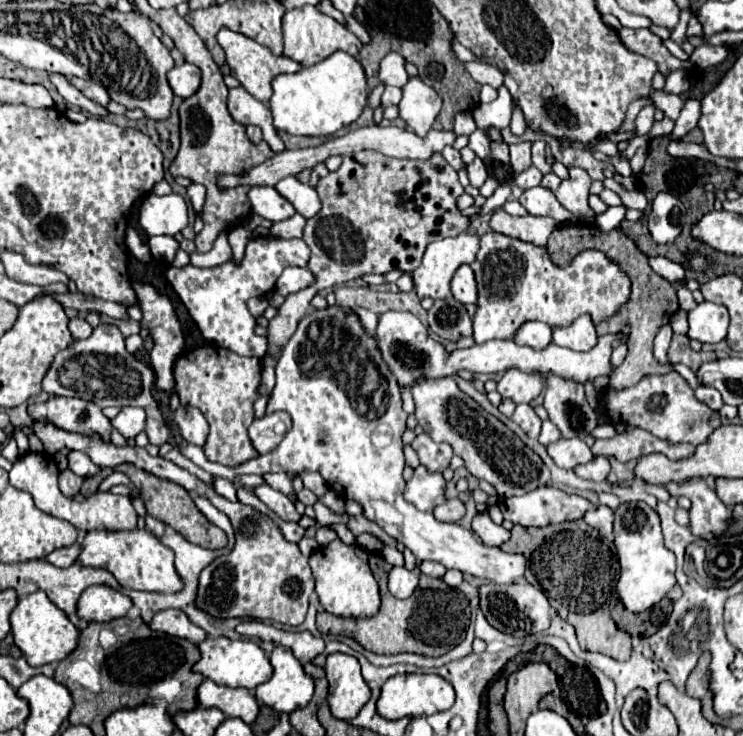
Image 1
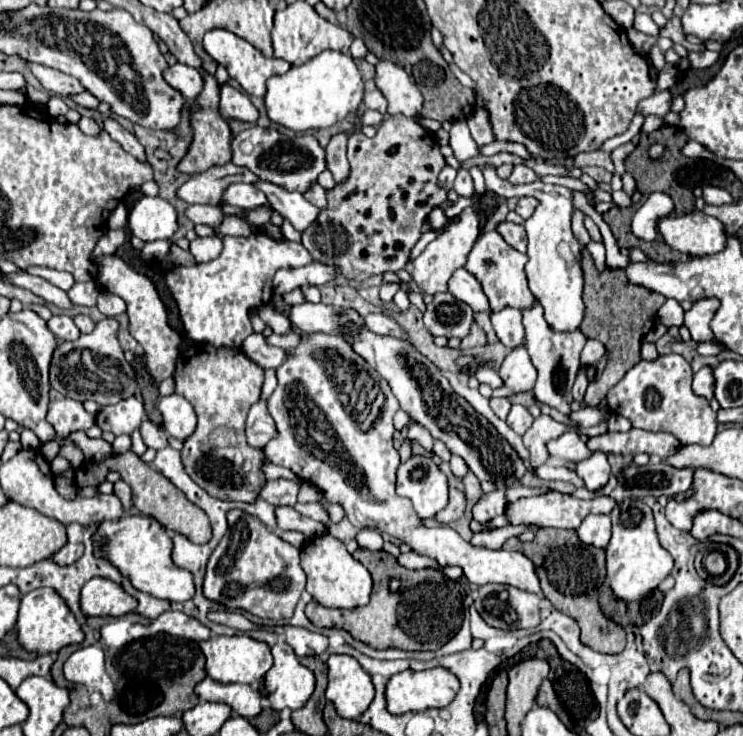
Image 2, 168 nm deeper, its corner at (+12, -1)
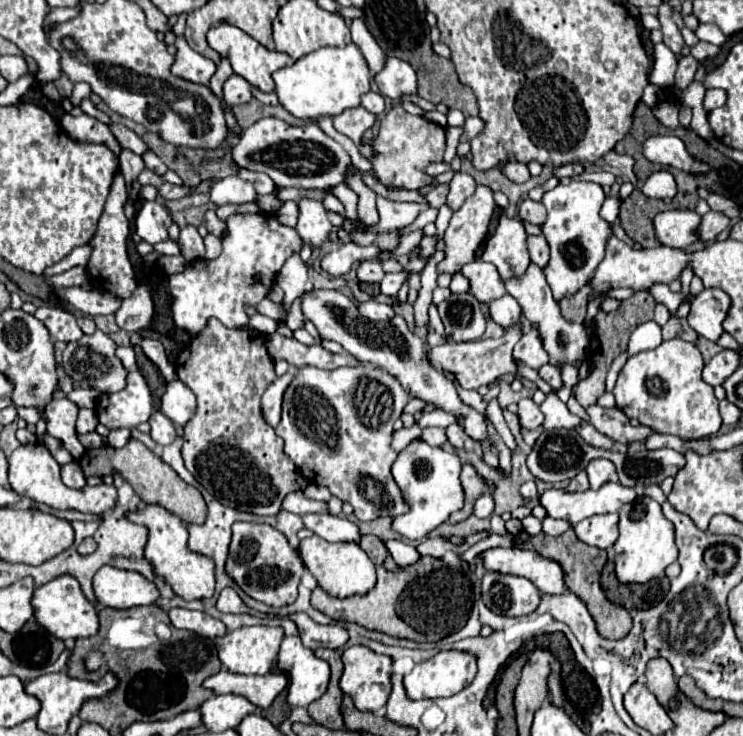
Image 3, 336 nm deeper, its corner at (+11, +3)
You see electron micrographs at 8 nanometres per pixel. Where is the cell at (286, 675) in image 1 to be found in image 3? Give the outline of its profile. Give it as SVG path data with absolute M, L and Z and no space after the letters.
M287 636L281 642L277 668L287 674L287 704L309 706L323 696L329 682L329 664L301 644L299 636Z

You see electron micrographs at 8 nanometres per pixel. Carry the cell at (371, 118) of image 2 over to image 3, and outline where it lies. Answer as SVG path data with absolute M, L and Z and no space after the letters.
M357 106L357 108L351 108L351 110L345 110L343 114L335 116L333 118L333 126L343 132L345 136L349 136L355 144L361 142L365 130L373 128L375 124L375 114L371 114L369 110L365 110L363 106Z

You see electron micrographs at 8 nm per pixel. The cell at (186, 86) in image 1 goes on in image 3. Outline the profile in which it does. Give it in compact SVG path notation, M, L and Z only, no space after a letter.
M181 16L179 22L173 26L175 34L177 34L177 40L175 40L177 54L175 54L175 64L171 66L171 72L173 72L173 76L179 76L193 84L209 84L209 78L215 74L217 68L209 58L205 58L189 48L189 44L183 38L183 30L181 30L183 20L185 20L185 16Z

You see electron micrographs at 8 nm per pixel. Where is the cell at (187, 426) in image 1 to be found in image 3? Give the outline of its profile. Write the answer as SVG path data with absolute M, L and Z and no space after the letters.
M179 380L169 382L161 398L161 412L177 426L185 426L195 414L195 394Z

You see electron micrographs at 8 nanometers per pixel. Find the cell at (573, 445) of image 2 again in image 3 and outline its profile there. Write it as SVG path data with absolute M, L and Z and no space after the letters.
M581 422L577 428L577 434L589 444L589 446L593 446L593 448L603 448L603 450L609 450L611 446L613 446L613 440L609 440L609 438L605 438L603 434L599 434L589 422Z

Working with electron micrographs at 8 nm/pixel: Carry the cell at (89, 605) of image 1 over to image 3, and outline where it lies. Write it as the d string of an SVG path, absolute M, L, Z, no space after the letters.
M103 566L93 578L95 598L101 606L109 608L133 608L155 604L159 598L157 588L141 578L137 572L117 570L113 566Z

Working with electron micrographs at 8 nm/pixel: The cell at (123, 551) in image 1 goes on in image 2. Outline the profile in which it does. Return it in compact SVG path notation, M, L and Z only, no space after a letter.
M122 514L120 520L106 520L100 524L100 530L94 534L96 540L104 540L102 548L98 548L98 554L106 554L108 560L132 580L132 584L152 594L154 598L164 598L170 602L186 602L188 598L194 598L194 578L192 572L178 568L172 562L172 538L164 530L164 526L152 518L152 516L128 516Z

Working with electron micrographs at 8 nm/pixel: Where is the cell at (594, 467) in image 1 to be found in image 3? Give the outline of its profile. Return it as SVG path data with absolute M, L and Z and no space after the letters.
M597 458L597 460L589 462L587 476L589 476L591 486L597 486L597 488L601 488L607 482L617 482L615 466L611 460L605 460L605 458Z

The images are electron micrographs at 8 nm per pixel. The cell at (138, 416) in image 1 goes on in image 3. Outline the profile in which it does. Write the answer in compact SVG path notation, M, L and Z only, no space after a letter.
M129 372L127 386L117 394L103 394L95 410L99 424L107 426L109 430L135 428L137 424L147 422L153 414L153 400L141 372Z

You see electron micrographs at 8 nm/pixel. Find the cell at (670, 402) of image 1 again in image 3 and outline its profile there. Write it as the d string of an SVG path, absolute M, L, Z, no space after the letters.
M667 340L661 342L655 350L645 350L627 360L627 364L621 368L613 396L617 400L617 408L627 414L627 418L637 418L645 426L653 426L655 432L659 434L673 434L683 440L693 440L693 438L707 438L719 432L721 426L721 414L719 414L719 402L713 394L713 388L701 380L701 370L703 370L703 358L701 352L685 340Z

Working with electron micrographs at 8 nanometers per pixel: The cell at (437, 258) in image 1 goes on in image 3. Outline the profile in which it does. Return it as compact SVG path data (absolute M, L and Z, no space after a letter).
M477 186L475 194L469 196L463 202L463 206L459 210L455 210L455 214L449 220L449 226L447 226L445 236L443 236L443 242L445 242L445 258L437 264L437 274L451 274L453 276L453 274L457 274L461 270L463 264L475 260L475 250L479 248L479 244L487 236L493 210L495 210L493 192L487 186Z

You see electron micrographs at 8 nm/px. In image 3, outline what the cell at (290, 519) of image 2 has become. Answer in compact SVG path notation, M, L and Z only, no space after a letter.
M303 514L301 520L307 530L325 538L327 542L359 542L359 530L347 518L331 514Z

